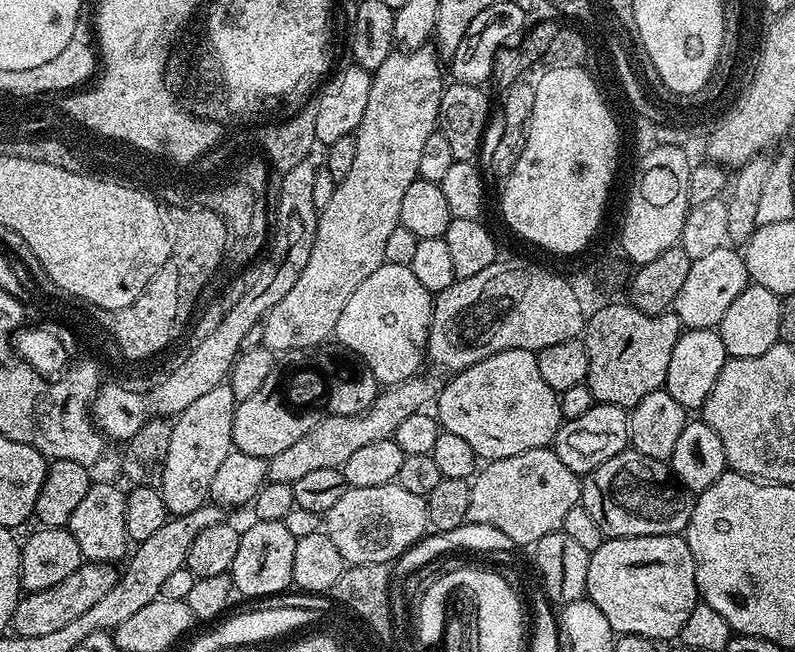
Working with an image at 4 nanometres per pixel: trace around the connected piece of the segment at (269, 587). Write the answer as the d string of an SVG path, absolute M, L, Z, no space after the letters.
M256 520L248 529L245 527L240 533L238 555L230 573L237 593L255 598L285 591L292 584L296 542L282 520Z

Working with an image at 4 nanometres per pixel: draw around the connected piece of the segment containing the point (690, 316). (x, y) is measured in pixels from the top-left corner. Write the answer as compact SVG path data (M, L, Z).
M725 246L714 250L711 254L706 254L702 258L692 261L690 274L686 274L686 283L682 285L682 290L678 290L678 298L674 305L676 316L685 329L719 329L720 323L722 322L722 314L726 314L726 310L733 304L734 298L738 298L738 294L742 294L742 290L748 287L749 283L746 262L744 261L743 255L735 247Z

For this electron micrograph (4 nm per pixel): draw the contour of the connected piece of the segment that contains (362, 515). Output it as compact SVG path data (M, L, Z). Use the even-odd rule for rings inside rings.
M395 482L386 486L350 488L326 514L326 531L330 542L338 546L345 565L391 565L406 549L429 531L428 502L425 497L402 490Z

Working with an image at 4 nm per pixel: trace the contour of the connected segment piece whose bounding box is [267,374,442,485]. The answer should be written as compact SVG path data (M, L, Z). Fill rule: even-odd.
M414 374L408 380L387 385L378 392L376 401L359 416L321 415L314 430L298 438L298 442L293 442L287 450L282 450L282 454L267 457L268 480L292 485L298 482L298 478L314 470L343 469L346 458L351 458L362 446L393 439L398 426L409 414L425 411L440 395L442 380L436 376L423 376Z

